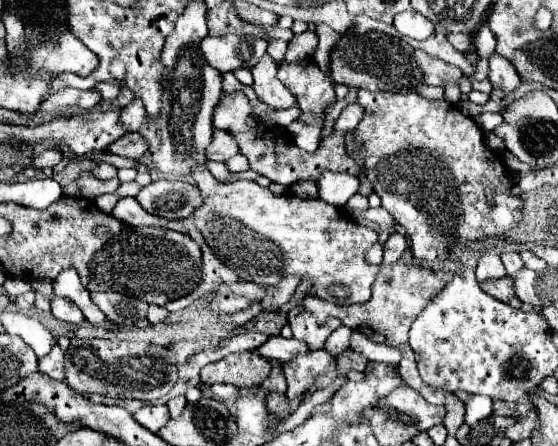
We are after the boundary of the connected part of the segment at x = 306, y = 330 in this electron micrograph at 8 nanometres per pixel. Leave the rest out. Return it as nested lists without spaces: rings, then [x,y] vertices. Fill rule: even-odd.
[[[300,312],[296,318],[290,320],[294,338],[308,344],[310,350],[322,350],[326,338],[340,326],[342,322],[336,317],[329,317],[325,322],[316,320],[310,312]]]

